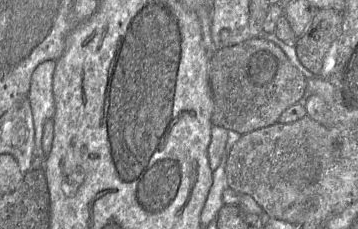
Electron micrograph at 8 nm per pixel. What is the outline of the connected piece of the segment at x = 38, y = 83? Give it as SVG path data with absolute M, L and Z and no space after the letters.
M56 61L41 63L34 70L28 99L31 105L34 124L34 156L44 158L42 136L44 124L48 119L53 119L55 114L55 101L53 96L53 74Z

